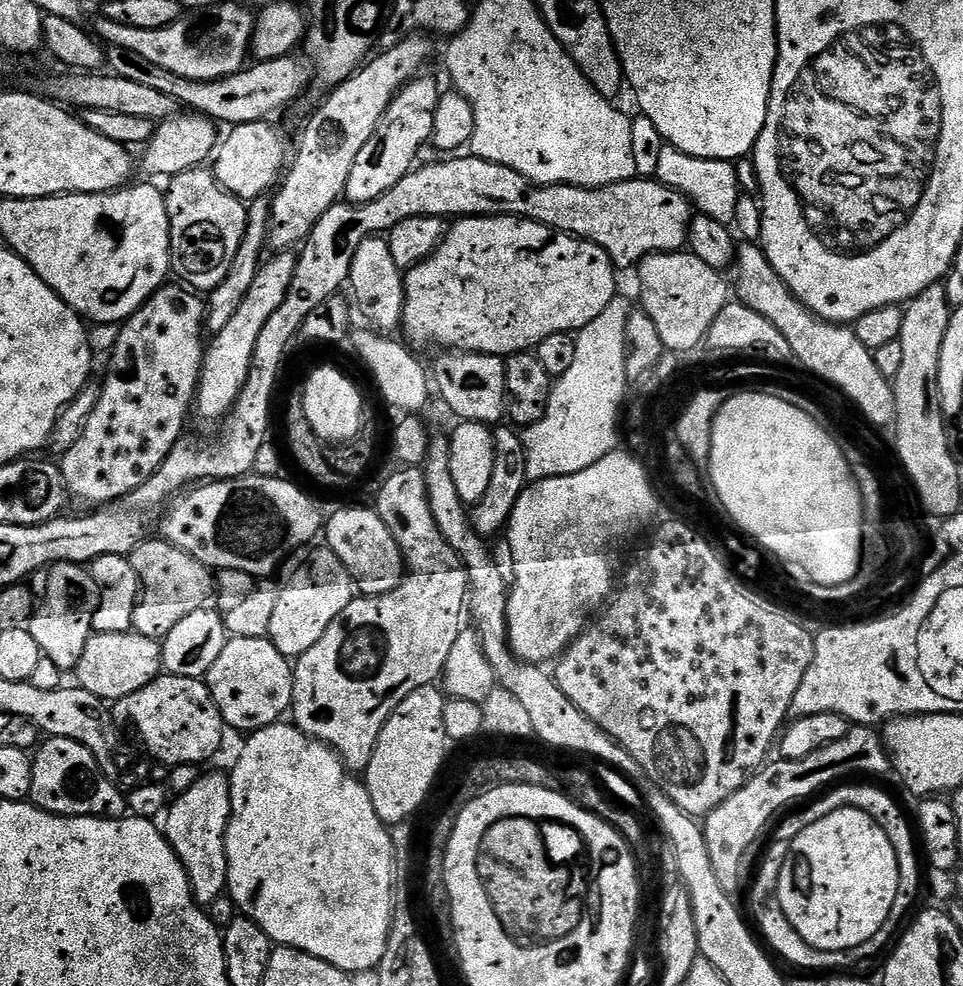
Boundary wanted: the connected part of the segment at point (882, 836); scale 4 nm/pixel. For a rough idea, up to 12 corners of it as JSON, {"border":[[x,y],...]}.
{"border":[[841,806],[790,840],[776,893],[823,952],[880,933],[898,898],[882,826]]}

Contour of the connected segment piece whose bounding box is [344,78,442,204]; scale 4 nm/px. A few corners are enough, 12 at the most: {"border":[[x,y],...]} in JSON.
{"border":[[409,80],[362,146],[347,203],[374,202],[413,171],[442,91]]}

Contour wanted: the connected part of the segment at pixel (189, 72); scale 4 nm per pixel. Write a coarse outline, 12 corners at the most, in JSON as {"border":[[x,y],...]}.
{"border":[[242,5],[154,30],[104,18],[105,45],[191,80],[226,78],[250,56]]}

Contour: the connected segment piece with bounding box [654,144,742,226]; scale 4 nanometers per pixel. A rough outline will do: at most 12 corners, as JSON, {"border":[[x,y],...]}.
{"border":[[669,144],[655,179],[701,215],[736,221],[735,163],[694,158]]}

